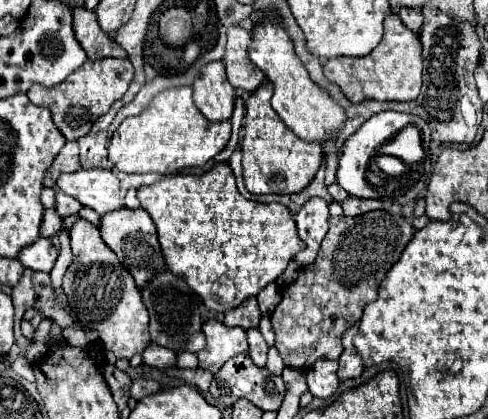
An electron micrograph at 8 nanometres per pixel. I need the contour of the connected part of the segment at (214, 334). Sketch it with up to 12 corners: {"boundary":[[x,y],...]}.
{"boundary":[[219,320],[203,324],[207,348],[199,366],[215,374],[229,358],[247,352],[241,328]]}

